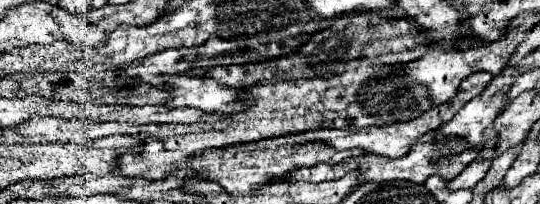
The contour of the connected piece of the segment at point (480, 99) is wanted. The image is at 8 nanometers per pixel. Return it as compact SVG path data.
M519 66L505 68L501 76L495 76L489 86L473 100L469 100L451 122L433 130L433 136L455 136L469 146L483 144L483 130L491 126L493 118L505 108L505 92L519 74Z

